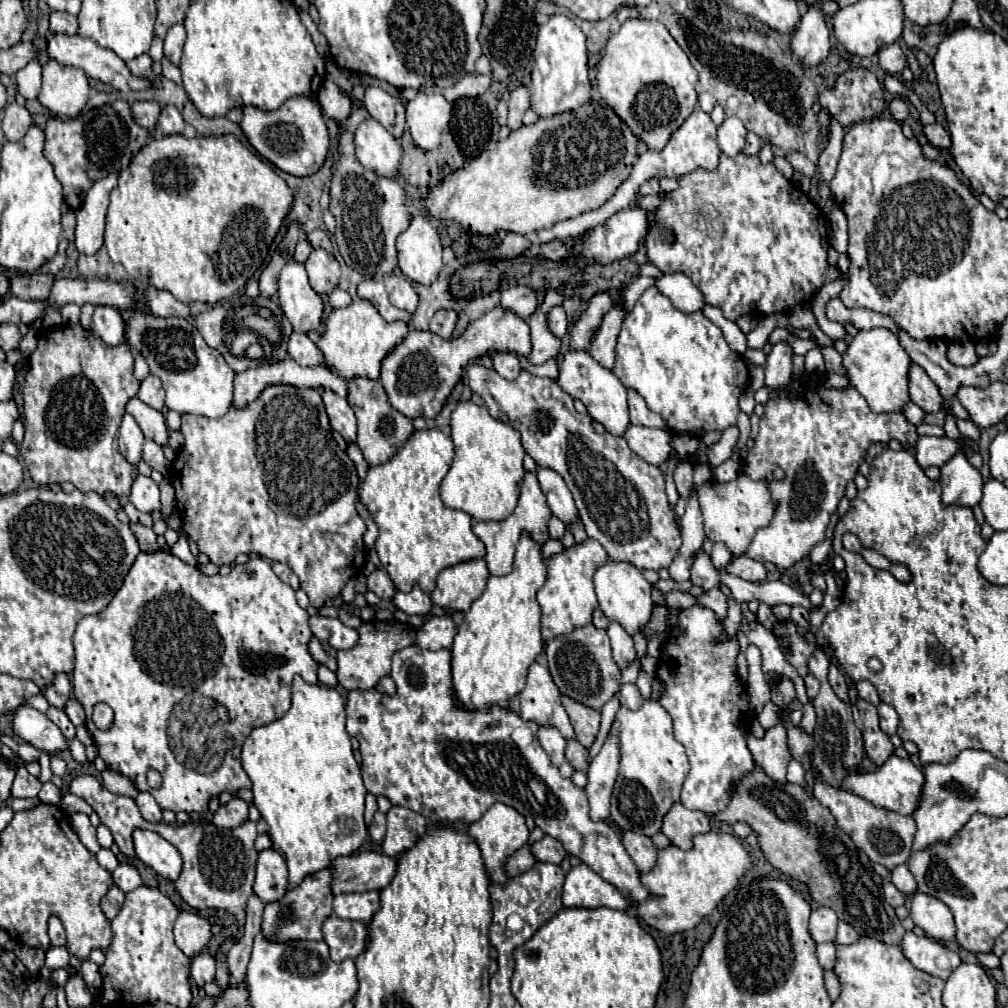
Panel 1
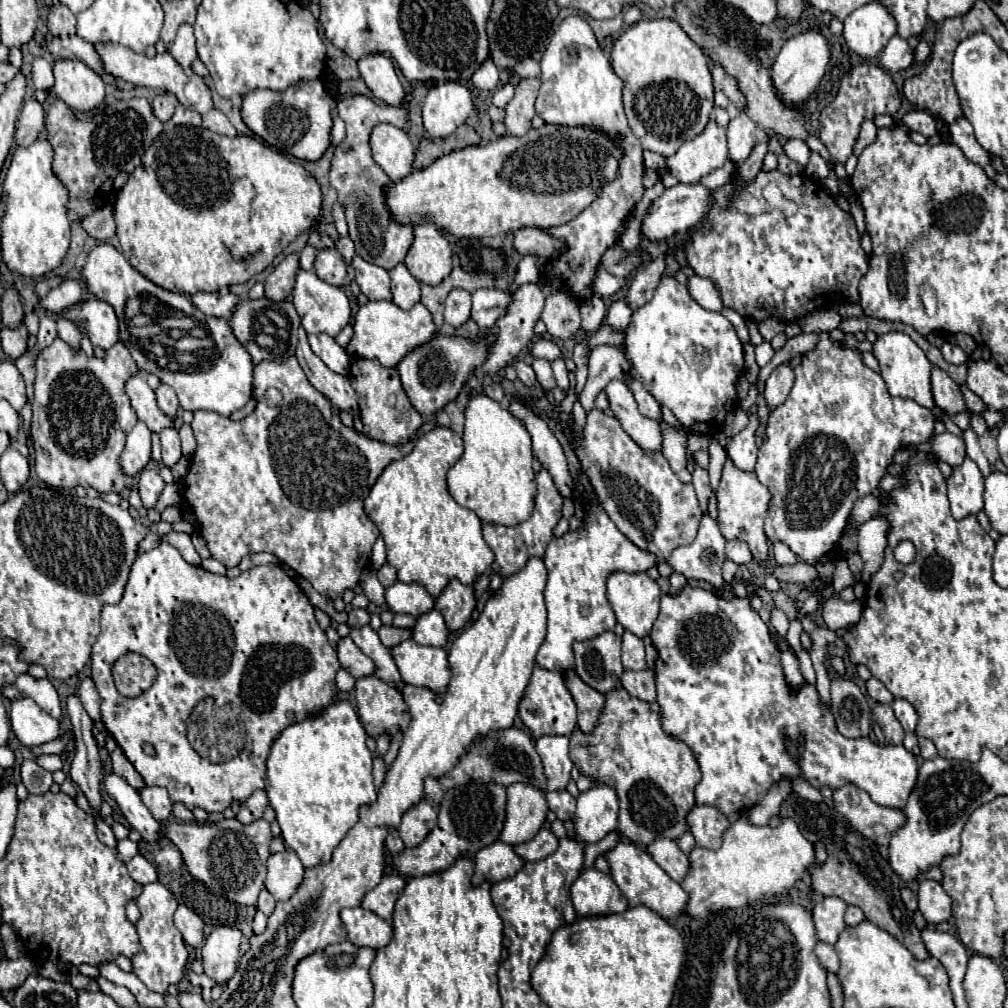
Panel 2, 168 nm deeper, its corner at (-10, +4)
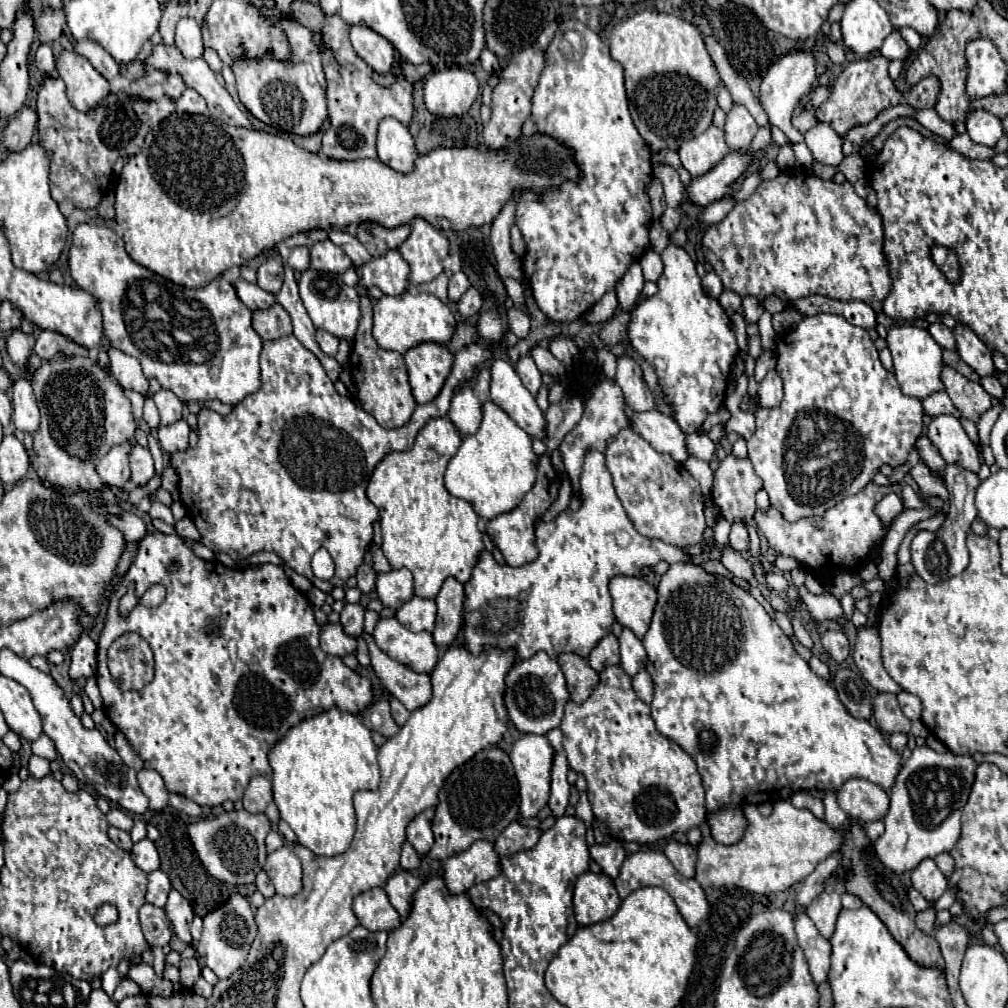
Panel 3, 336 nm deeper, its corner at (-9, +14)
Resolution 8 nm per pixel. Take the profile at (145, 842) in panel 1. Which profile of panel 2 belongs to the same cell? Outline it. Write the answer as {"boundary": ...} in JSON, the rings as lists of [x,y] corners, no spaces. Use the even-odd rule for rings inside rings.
{"boundary":[[[114,771],[102,777],[102,785],[104,785],[104,791],[116,801],[118,809],[122,811],[126,821],[132,825],[132,829],[140,831],[144,841],[154,843],[156,839],[162,837],[160,823],[152,817],[148,807],[142,803],[138,789],[128,785],[128,781]]]}

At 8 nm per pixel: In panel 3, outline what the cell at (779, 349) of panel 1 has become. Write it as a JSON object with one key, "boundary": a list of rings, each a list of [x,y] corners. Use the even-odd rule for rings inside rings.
{"boundary":[[[769,371],[759,383],[759,407],[775,407],[783,399],[783,381],[777,371]]]}

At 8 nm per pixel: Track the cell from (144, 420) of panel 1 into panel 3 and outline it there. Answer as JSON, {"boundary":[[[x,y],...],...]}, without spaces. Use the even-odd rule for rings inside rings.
{"boundary":[[[109,349],[109,359],[111,359],[111,373],[115,375],[115,379],[119,381],[119,385],[123,389],[131,389],[141,393],[143,397],[149,395],[149,381],[145,379],[139,361],[135,361],[135,357],[127,357],[125,353],[117,351],[117,349]]]}

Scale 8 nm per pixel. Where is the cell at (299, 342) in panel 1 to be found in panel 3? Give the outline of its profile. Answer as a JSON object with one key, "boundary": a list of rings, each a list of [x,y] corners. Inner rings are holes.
{"boundary":[[[319,329],[319,331],[317,331],[317,343],[319,343],[319,347],[323,349],[323,353],[335,357],[337,347],[339,347],[339,339],[337,339],[335,335],[331,335],[331,333]]]}

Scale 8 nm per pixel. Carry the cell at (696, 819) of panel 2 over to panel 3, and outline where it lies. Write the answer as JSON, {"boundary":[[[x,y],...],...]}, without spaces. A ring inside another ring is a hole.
{"boundary":[[[723,807],[707,815],[707,825],[717,843],[733,845],[735,841],[739,841],[739,837],[743,837],[747,821],[743,821],[743,813],[739,807]]]}

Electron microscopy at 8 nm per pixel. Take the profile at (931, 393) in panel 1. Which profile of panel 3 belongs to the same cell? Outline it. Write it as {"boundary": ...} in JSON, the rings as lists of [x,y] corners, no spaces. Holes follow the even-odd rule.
{"boundary":[[[949,365],[943,367],[941,381],[943,381],[945,393],[949,393],[953,405],[963,413],[963,417],[967,417],[971,421],[977,421],[979,415],[985,413],[993,405],[991,397],[983,391],[983,387],[979,383],[965,379]]]}

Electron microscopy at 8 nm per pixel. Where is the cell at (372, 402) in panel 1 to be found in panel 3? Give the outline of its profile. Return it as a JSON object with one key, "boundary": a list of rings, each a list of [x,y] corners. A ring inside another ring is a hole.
{"boundary":[[[361,293],[361,301],[359,301],[361,319],[359,319],[355,339],[353,339],[353,349],[349,355],[349,367],[351,367],[351,375],[355,381],[357,393],[359,393],[361,407],[369,415],[373,415],[381,427],[395,429],[395,427],[403,427],[411,419],[417,403],[411,395],[403,355],[379,349],[379,345],[371,337],[371,305],[373,305],[373,301],[365,293]]]}

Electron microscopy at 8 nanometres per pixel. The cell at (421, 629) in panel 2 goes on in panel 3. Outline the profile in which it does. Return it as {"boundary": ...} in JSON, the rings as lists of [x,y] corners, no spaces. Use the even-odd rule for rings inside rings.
{"boundary":[[[415,595],[411,601],[407,601],[403,607],[397,609],[395,617],[409,631],[429,631],[429,633],[433,633],[435,615],[437,615],[435,601]]]}

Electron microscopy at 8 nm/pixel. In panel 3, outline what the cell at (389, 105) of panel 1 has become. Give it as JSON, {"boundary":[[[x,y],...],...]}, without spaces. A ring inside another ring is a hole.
{"boundary":[[[351,27],[351,43],[355,53],[379,75],[391,73],[391,69],[397,63],[393,45],[385,37],[367,27]]]}

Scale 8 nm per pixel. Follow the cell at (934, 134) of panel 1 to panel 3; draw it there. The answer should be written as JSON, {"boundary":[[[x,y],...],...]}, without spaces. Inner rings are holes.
{"boundary":[[[983,109],[969,111],[965,127],[967,127],[967,135],[971,137],[971,141],[985,145],[985,147],[993,147],[1003,135],[1001,119]]]}

